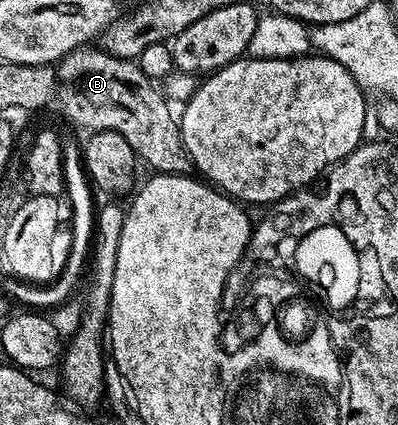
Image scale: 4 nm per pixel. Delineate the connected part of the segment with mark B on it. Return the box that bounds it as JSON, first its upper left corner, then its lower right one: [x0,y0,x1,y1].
[54,48,192,174]

